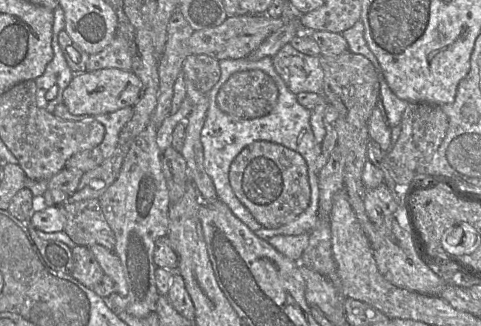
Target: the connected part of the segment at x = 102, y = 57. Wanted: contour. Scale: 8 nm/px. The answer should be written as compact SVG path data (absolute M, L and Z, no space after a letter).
M119 22L116 35L99 53L89 55L86 71L105 68L118 68L125 71L132 69L131 41L133 26L129 22Z

